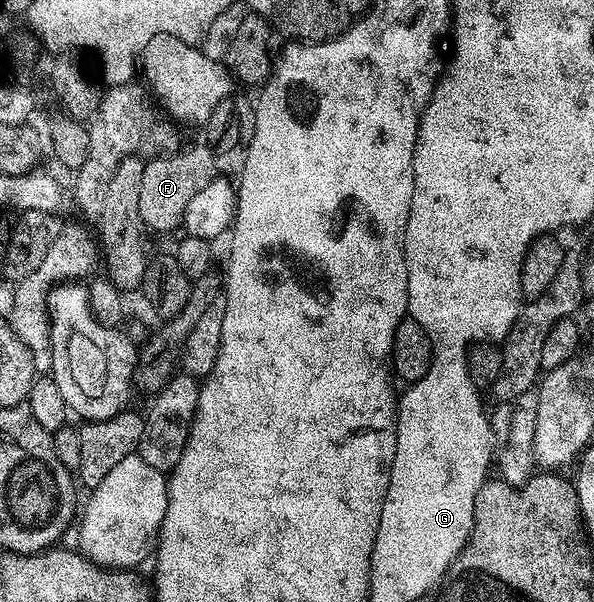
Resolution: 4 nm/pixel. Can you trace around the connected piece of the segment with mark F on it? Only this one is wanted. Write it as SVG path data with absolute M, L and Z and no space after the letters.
M195 145L183 153L177 149L168 152L166 156L155 155L144 164L142 179L139 183L143 193L135 193L135 196L143 197L143 201L138 201L138 205L143 205L138 218L147 217L143 225L151 221L147 227L148 230L157 233L171 231L175 227L177 229L182 222L183 210L191 197L205 189L209 183L214 182L215 159L213 156L215 153L210 146L203 145Z

